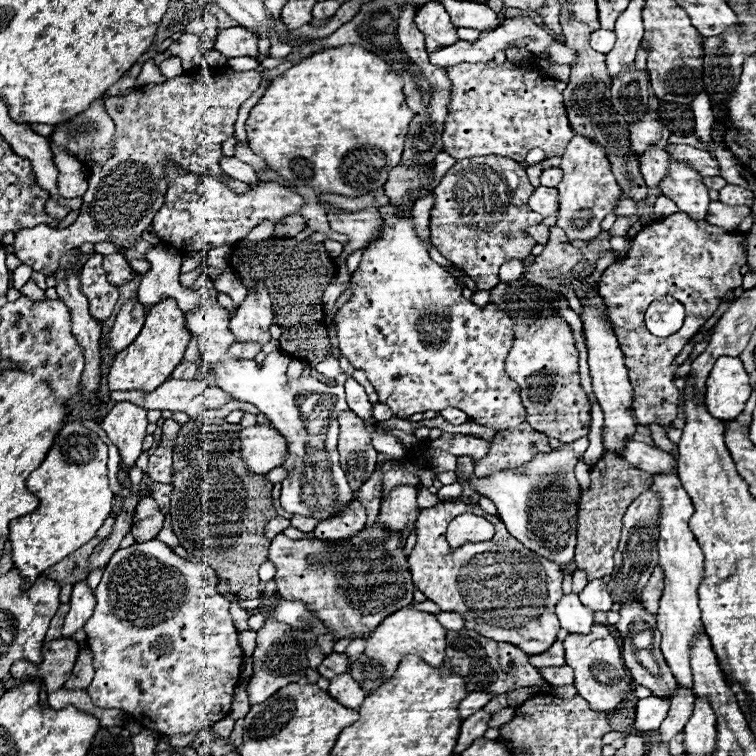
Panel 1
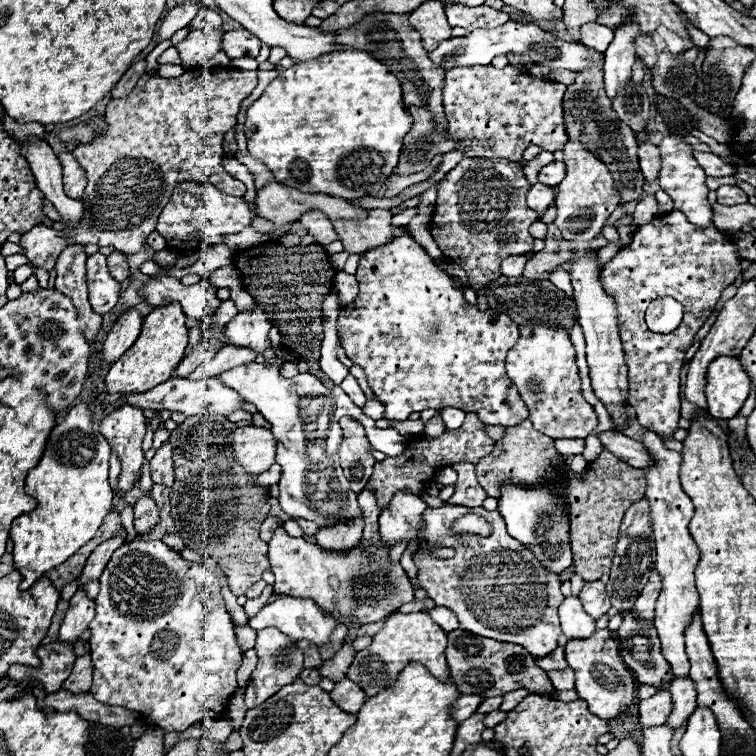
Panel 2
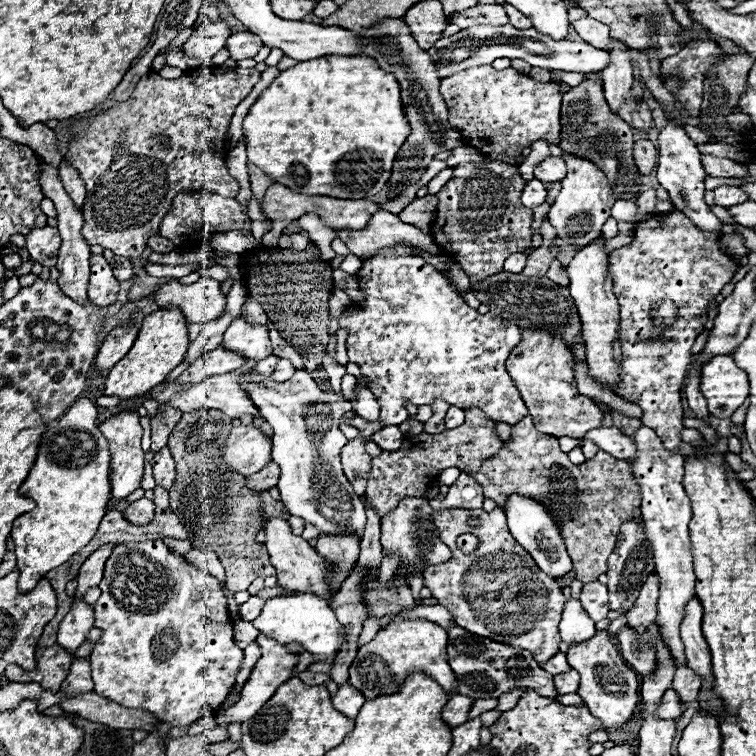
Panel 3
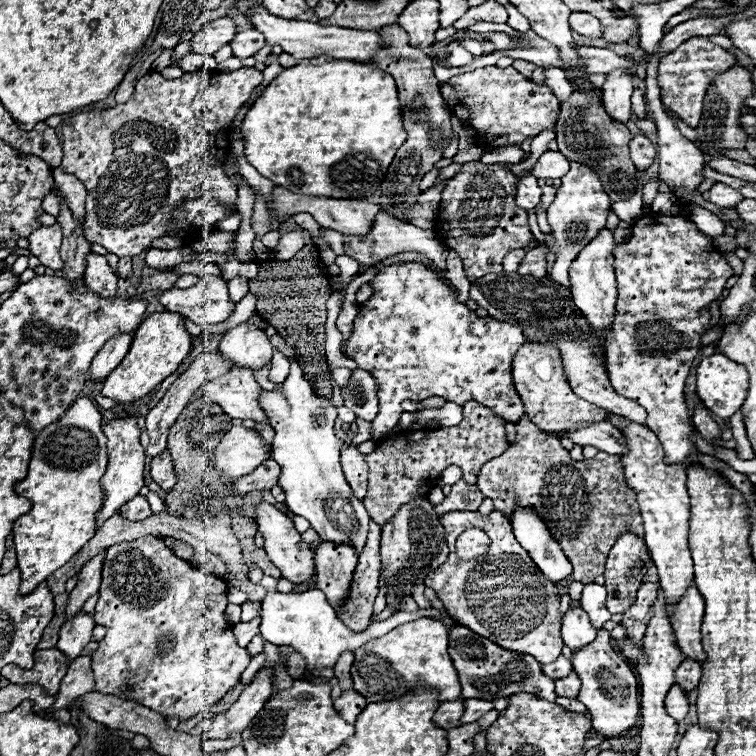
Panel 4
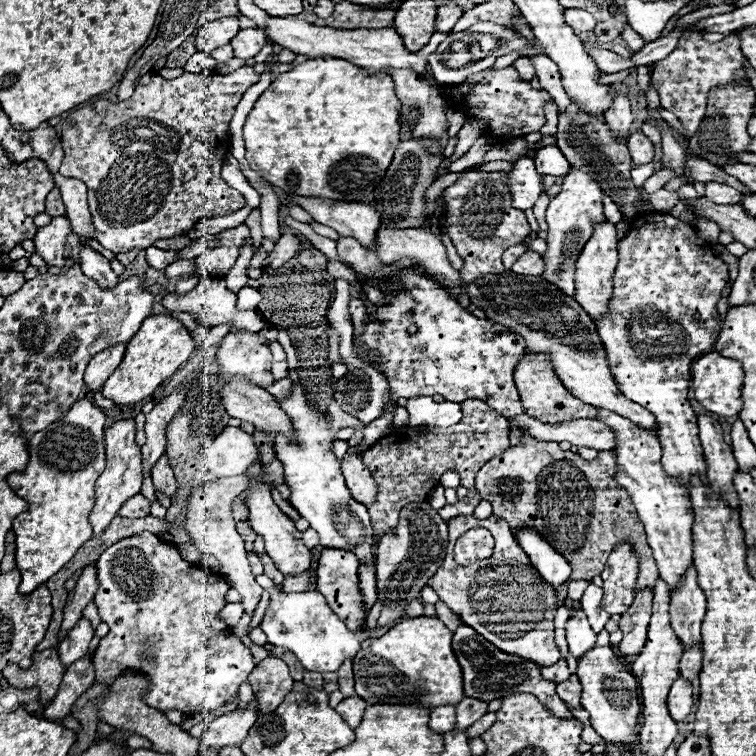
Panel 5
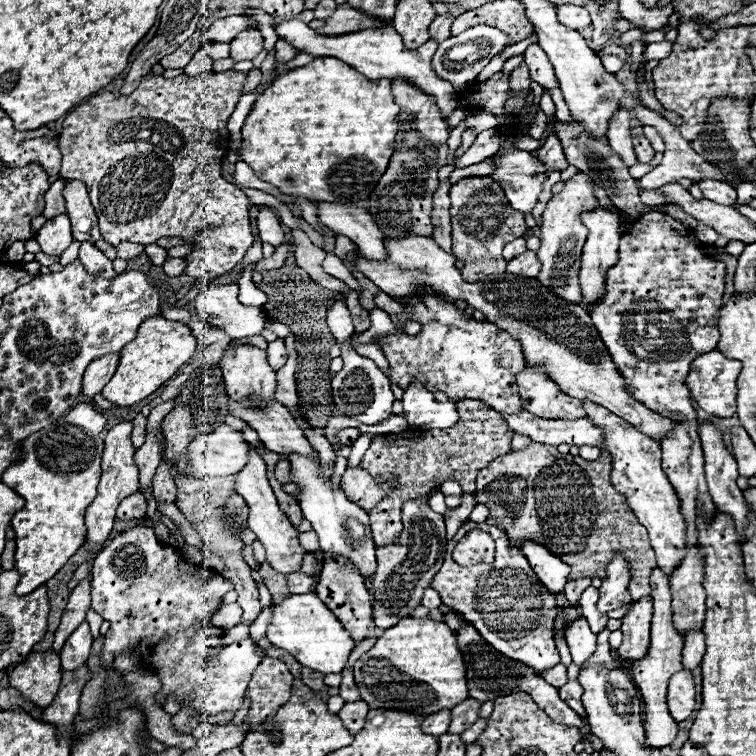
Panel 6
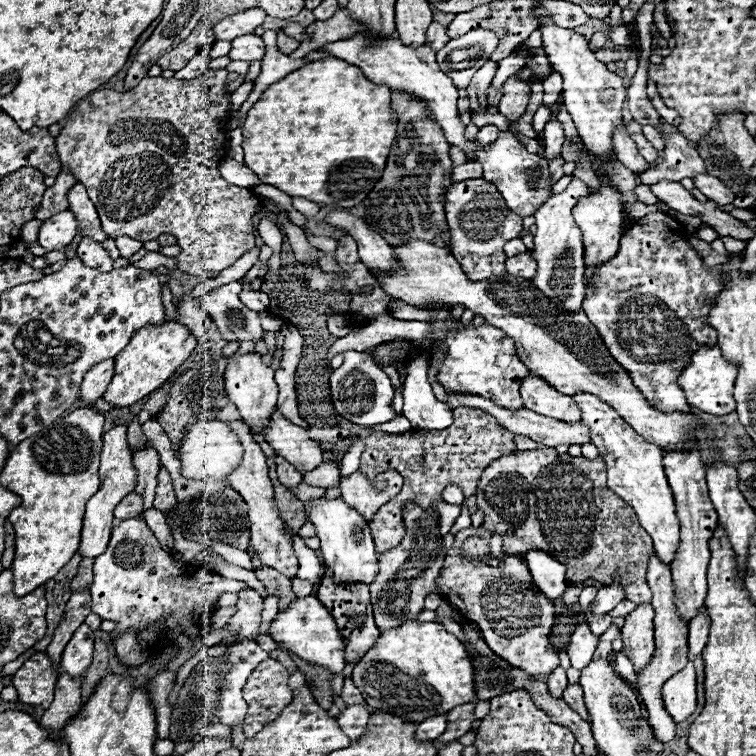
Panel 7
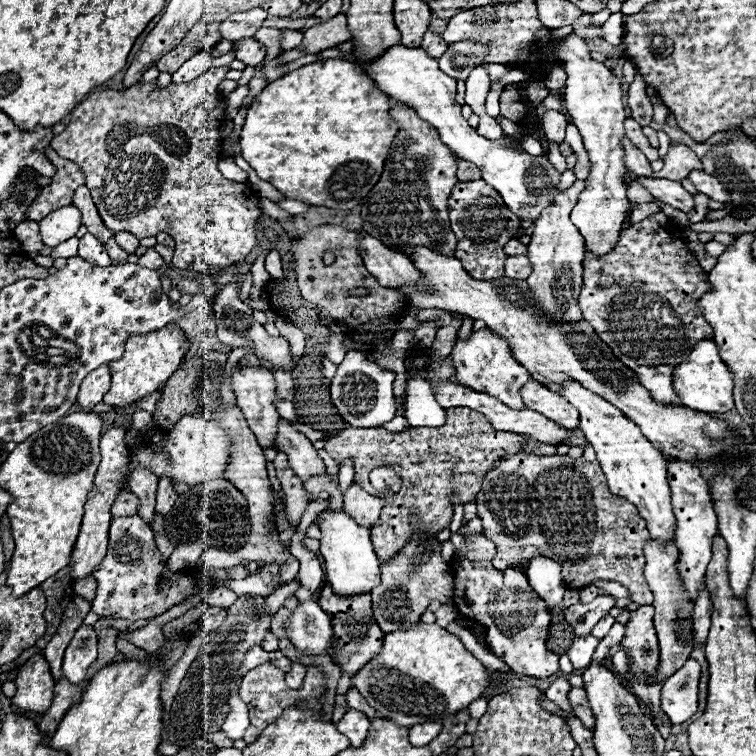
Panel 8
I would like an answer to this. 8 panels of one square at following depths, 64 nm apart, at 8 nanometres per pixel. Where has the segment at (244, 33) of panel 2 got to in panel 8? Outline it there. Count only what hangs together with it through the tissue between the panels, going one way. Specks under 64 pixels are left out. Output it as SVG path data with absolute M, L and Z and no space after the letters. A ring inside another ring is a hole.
M242 38L236 42L236 60L242 60L246 66L258 66L266 56L266 46L254 38Z

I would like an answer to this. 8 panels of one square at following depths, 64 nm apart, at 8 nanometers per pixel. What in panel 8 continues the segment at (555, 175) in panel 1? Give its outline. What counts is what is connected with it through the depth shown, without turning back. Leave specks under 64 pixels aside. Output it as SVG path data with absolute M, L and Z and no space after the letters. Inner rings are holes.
M548 110L544 114L544 122L542 122L542 130L544 130L546 140L548 142L554 142L554 144L562 144L564 142L566 124L568 124L568 118L562 112Z

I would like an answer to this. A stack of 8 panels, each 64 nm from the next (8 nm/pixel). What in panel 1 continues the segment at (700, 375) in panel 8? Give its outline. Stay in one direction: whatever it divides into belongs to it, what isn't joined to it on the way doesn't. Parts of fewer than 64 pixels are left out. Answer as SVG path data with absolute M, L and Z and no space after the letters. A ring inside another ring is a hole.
M720 356L706 380L706 408L718 420L734 420L742 414L752 394L750 376L740 358Z

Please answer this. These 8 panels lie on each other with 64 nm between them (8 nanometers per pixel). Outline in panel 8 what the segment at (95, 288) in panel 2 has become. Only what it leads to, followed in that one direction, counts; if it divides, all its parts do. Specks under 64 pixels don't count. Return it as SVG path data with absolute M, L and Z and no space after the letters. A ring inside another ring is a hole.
M84 234L80 238L80 246L78 246L78 256L84 258L86 262L94 264L94 266L110 266L112 260L108 256L108 252L104 250L104 244L98 242L92 234Z

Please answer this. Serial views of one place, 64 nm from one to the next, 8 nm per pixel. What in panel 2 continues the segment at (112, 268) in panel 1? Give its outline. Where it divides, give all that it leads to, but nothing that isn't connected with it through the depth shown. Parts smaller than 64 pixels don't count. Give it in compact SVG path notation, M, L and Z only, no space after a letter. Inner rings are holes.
M118 251L112 252L106 258L110 276L118 282L124 282L130 278L130 266L127 262L126 256Z

